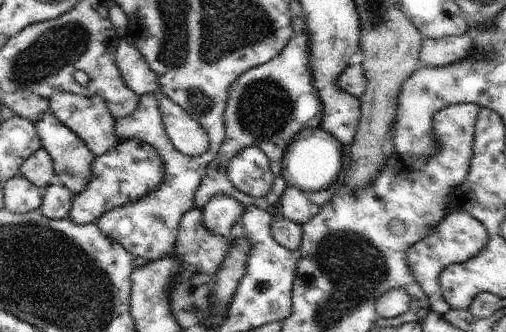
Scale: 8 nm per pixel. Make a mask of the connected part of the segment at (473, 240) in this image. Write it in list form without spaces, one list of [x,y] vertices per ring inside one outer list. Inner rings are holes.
[[[452,211],[444,217],[436,230],[428,237],[420,239],[407,250],[407,259],[410,270],[420,283],[422,290],[429,298],[432,310],[439,315],[446,314],[451,306],[446,302],[441,291],[439,276],[441,272],[450,265],[465,263],[475,257],[488,242],[489,234],[486,227],[466,211]]]

